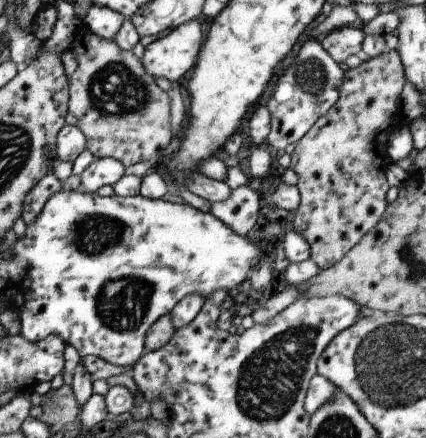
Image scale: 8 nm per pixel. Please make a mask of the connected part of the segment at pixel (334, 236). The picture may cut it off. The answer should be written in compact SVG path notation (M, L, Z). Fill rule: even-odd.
M386 50L356 67L344 71L335 105L330 107L307 133L298 139L290 154L291 168L297 175L296 186L301 195L288 228L298 233L310 249L310 258L320 270L337 263L369 230L375 227L385 211L388 188L384 171L391 163L386 152L386 141L394 129L408 126L403 119L399 93L404 73L396 50Z

